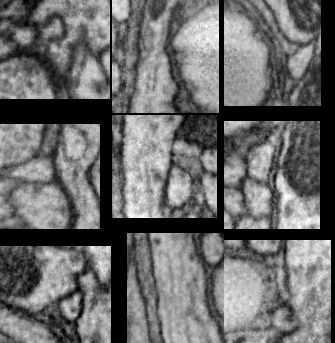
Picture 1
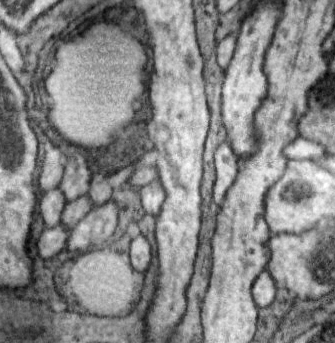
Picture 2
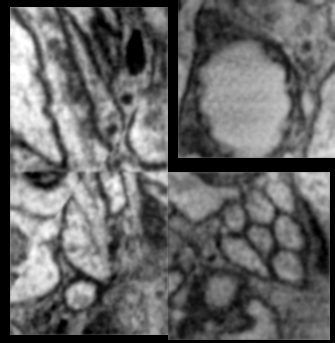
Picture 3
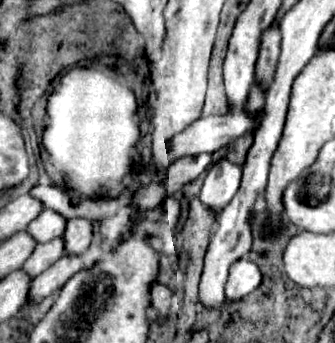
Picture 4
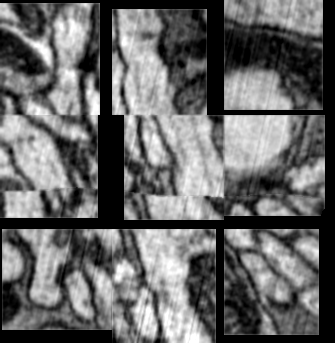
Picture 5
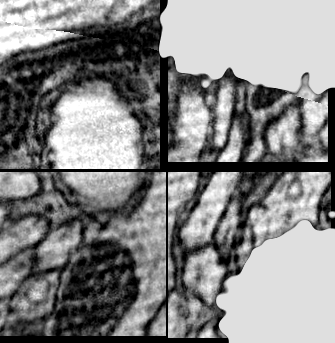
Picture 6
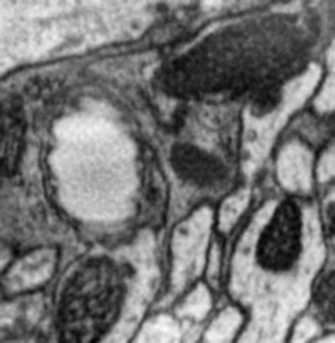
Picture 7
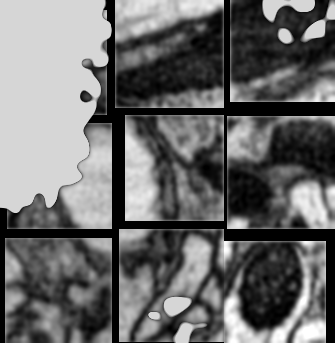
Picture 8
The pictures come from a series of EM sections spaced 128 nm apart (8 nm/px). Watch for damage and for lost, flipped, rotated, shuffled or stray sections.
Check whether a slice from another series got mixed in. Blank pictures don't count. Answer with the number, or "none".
none

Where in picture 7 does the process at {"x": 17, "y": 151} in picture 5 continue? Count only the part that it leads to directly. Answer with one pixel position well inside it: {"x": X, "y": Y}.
{"x": 278, "y": 254}

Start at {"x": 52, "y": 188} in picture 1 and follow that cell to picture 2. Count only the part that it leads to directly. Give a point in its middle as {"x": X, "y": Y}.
{"x": 307, "y": 192}

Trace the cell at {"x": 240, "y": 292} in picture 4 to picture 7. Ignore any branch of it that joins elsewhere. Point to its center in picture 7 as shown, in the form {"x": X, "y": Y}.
{"x": 222, "y": 330}

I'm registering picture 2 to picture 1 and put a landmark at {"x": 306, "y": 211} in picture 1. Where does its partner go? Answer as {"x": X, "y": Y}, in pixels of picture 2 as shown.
{"x": 13, "y": 205}

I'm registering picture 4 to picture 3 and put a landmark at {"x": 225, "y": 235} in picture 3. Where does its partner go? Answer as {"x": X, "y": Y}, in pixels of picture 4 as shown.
{"x": 98, "y": 237}

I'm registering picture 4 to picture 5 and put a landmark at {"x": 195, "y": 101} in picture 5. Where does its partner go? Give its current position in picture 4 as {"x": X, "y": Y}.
{"x": 140, "y": 107}

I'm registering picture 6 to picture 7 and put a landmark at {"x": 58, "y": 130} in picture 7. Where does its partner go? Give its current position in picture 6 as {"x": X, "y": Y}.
{"x": 61, "y": 129}

